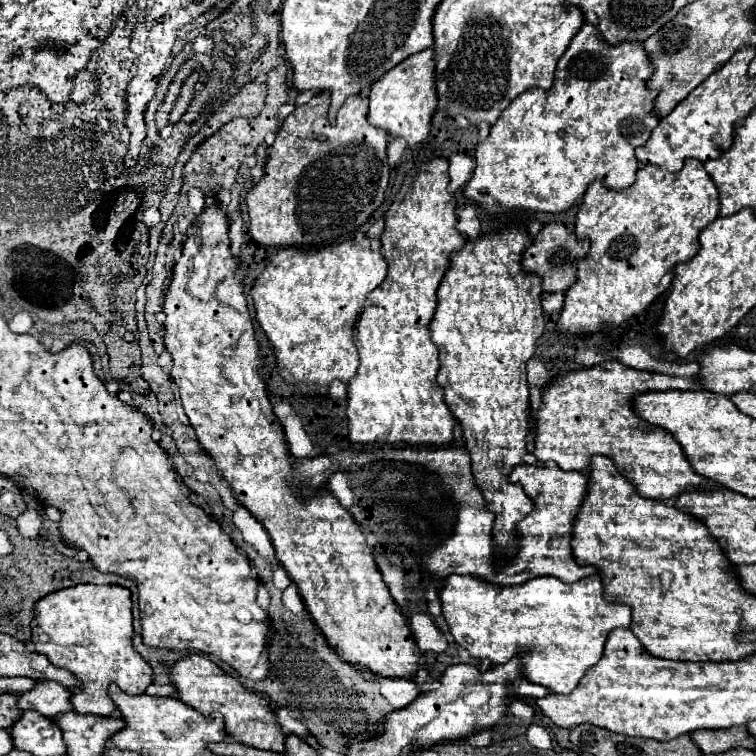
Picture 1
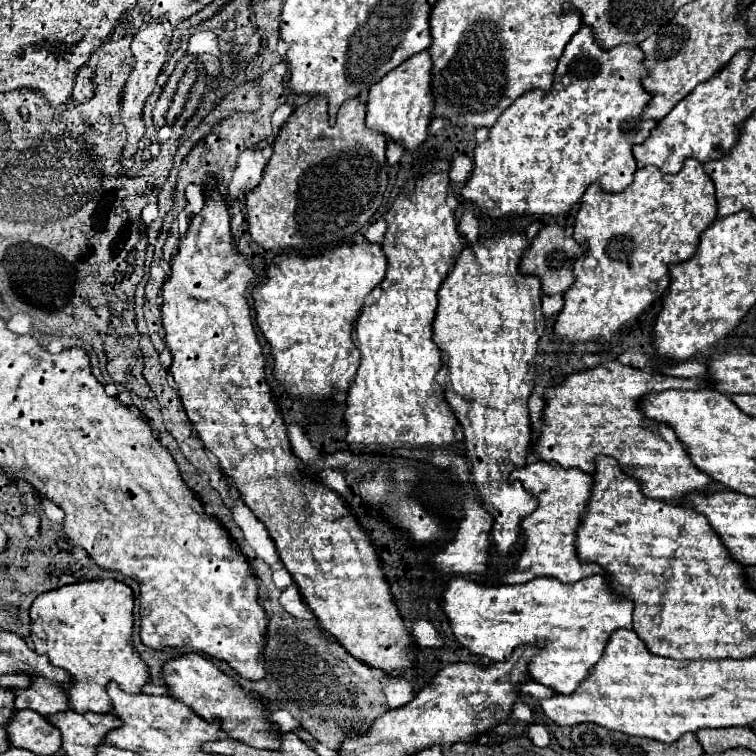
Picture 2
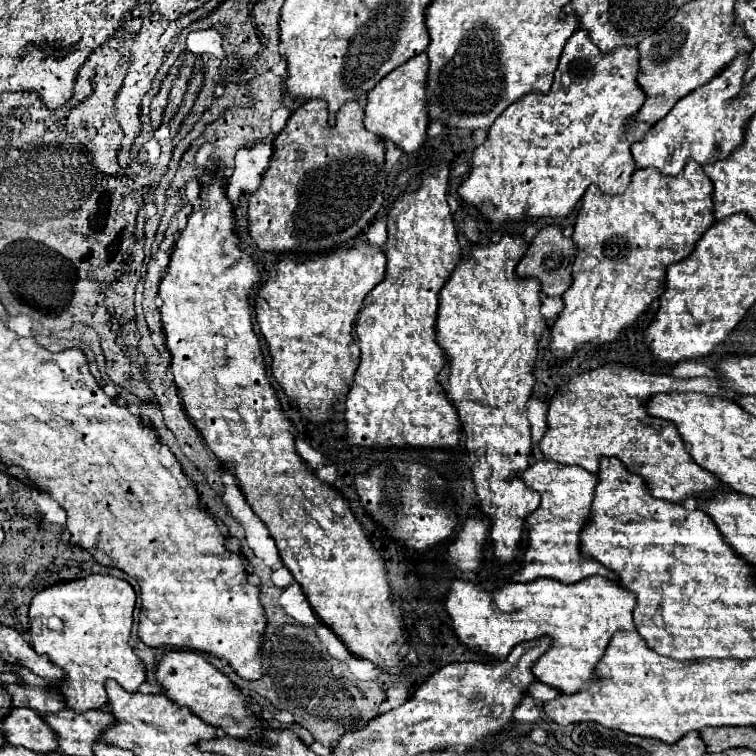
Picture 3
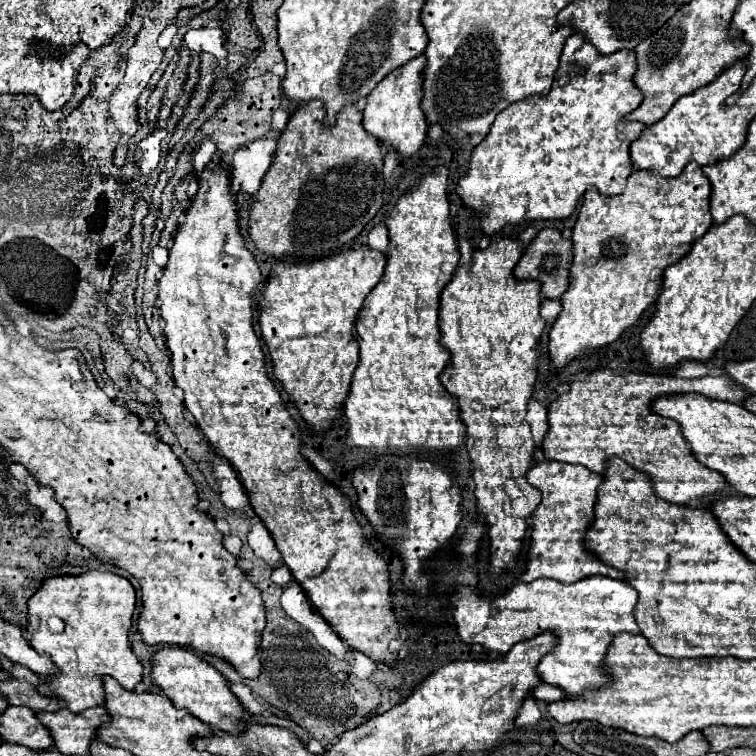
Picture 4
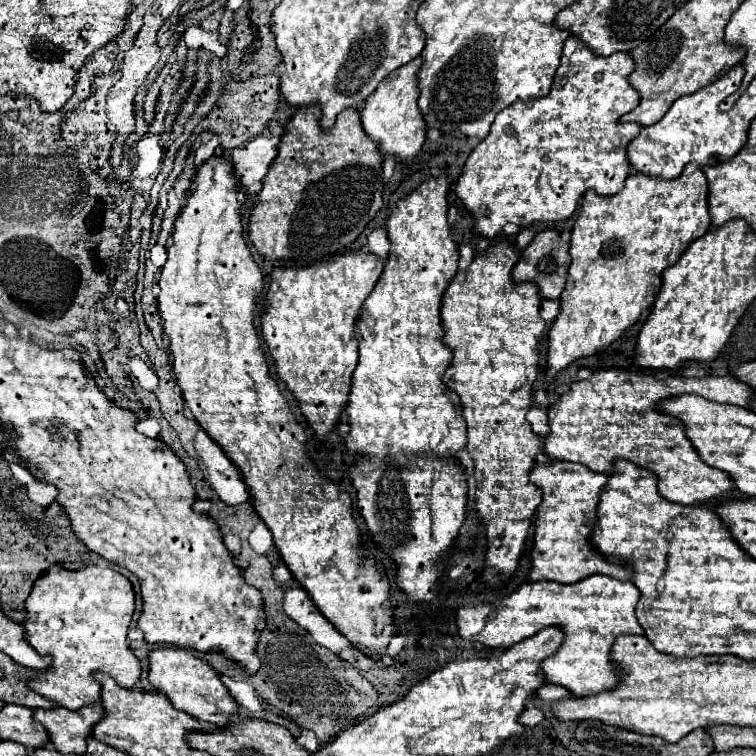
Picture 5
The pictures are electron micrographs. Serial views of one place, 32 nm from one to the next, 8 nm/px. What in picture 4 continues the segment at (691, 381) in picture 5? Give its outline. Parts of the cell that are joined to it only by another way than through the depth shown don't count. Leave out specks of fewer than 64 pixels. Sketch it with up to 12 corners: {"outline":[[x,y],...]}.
{"outline":[[600,368],[550,404],[546,460],[602,474],[618,456],[674,504],[724,490],[670,392],[734,404],[726,376]]}

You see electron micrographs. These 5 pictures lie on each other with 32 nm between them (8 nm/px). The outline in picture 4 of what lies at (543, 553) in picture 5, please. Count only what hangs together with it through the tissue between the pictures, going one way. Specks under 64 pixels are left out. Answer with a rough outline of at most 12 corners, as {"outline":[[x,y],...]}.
{"outline":[[536,462],[522,582],[624,578],[584,548],[600,474]]}

